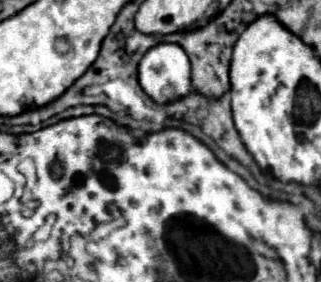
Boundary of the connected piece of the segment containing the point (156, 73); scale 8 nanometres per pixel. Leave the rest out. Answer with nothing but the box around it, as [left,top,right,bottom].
[138,44,192,104]

